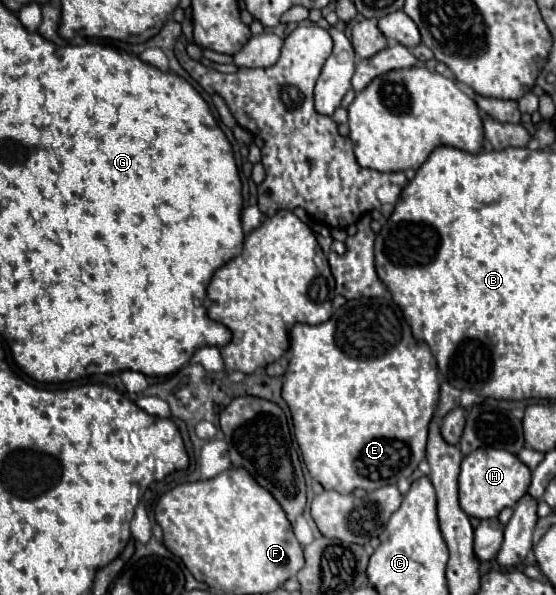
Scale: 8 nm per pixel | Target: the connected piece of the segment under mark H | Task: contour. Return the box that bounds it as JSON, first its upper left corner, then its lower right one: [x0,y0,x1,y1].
[460,449,530,519]

